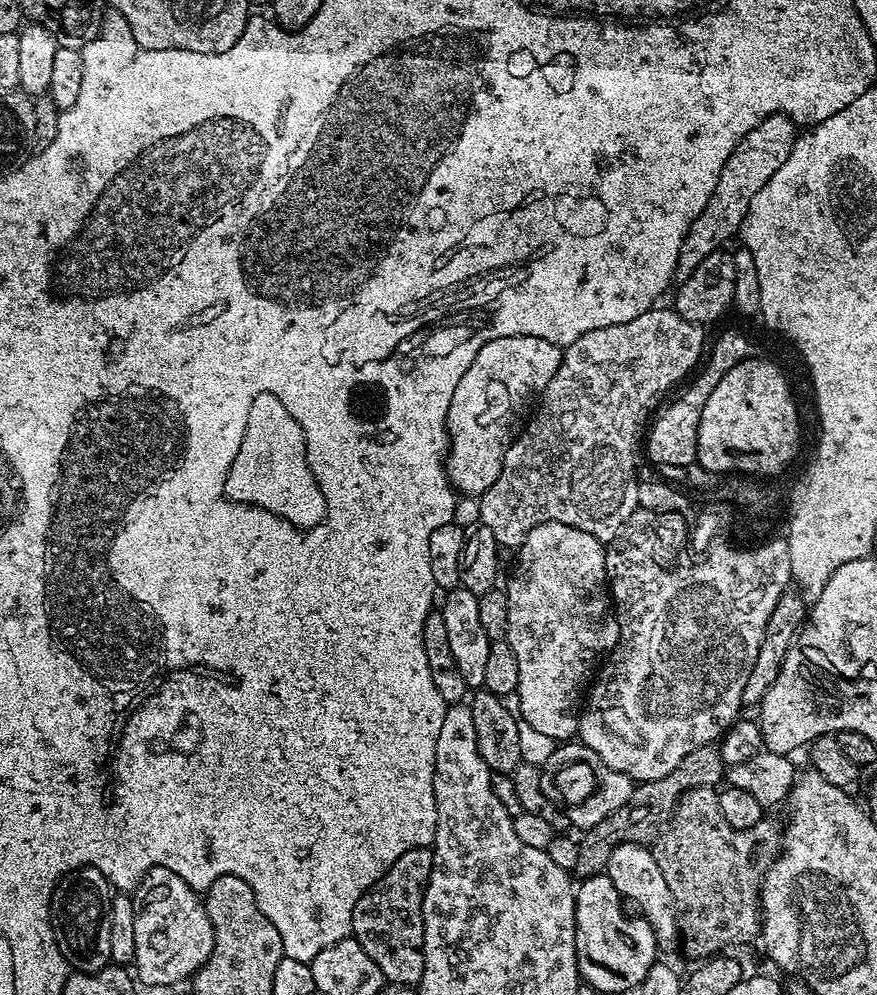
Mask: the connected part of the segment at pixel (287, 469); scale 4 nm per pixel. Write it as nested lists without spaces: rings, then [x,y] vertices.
[[[260,392],[258,398],[248,404],[242,446],[238,446],[238,454],[228,471],[224,495],[237,504],[265,508],[301,530],[325,523],[328,503],[310,470],[304,431],[274,394]]]

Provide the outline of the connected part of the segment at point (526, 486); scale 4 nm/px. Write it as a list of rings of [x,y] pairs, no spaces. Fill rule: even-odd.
[[[653,306],[647,312],[638,314],[638,318],[630,318],[630,322],[618,322],[618,326],[602,326],[602,330],[590,330],[590,334],[582,334],[582,338],[578,338],[578,342],[567,345],[563,349],[564,357],[561,360],[559,357],[550,382],[544,387],[544,391],[535,405],[530,419],[523,425],[520,435],[512,443],[510,450],[506,450],[506,458],[502,462],[502,474],[498,474],[494,486],[490,486],[490,490],[486,490],[478,500],[478,504],[480,504],[479,523],[490,526],[490,531],[493,532],[494,538],[500,544],[501,549],[508,550],[508,548],[512,548],[511,550],[518,550],[522,546],[526,534],[530,534],[530,530],[534,530],[534,526],[542,526],[546,522],[562,522],[566,526],[586,530],[586,534],[594,534],[594,538],[598,538],[601,542],[611,542],[620,533],[622,525],[640,508],[638,502],[640,480],[638,475],[636,476],[636,439],[639,436],[641,439],[642,436],[640,419],[643,418],[644,411],[667,388],[674,387],[692,367],[695,369],[701,363],[706,352],[706,340],[704,344],[705,329],[701,325],[686,322],[686,318],[682,318],[676,313],[675,307],[660,307]]]

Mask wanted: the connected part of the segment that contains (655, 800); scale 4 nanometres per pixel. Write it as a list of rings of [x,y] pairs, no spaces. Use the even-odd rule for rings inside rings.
[[[711,743],[698,746],[698,750],[686,754],[686,758],[682,758],[682,762],[678,762],[678,766],[670,770],[666,778],[645,780],[639,786],[633,787],[631,798],[621,808],[614,810],[614,814],[602,818],[598,826],[583,833],[575,875],[580,878],[601,875],[607,869],[610,854],[619,844],[651,845],[664,831],[664,825],[671,820],[672,812],[676,809],[682,794],[695,788],[711,788],[719,785],[725,776],[726,765],[720,757],[720,749],[715,743]]]

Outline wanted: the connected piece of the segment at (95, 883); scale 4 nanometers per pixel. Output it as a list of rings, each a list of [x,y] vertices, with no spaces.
[[[75,868],[66,873],[56,883],[56,889],[52,895],[52,929],[58,950],[62,950],[64,961],[69,969],[77,972],[97,972],[112,964],[110,954],[110,906],[114,889],[107,878],[96,868]]]

